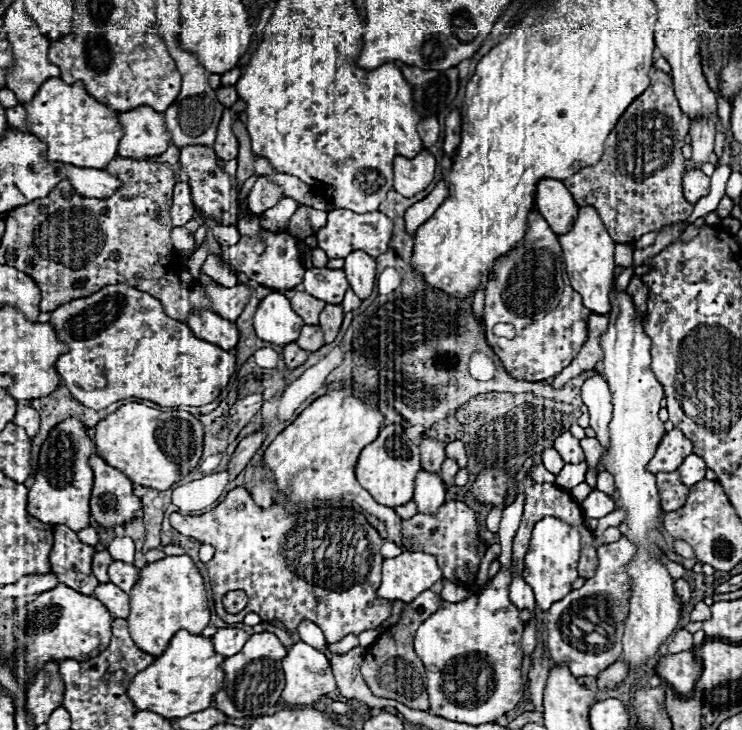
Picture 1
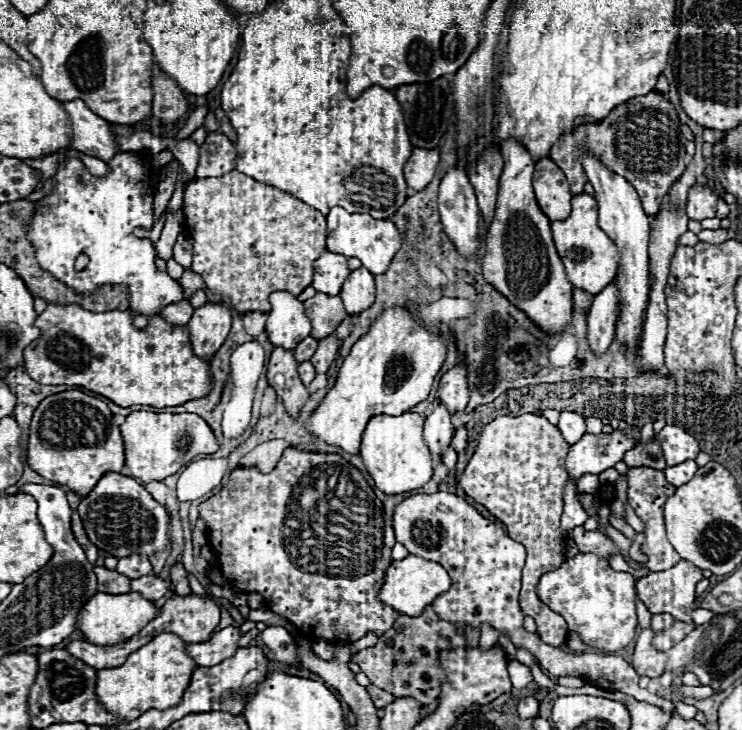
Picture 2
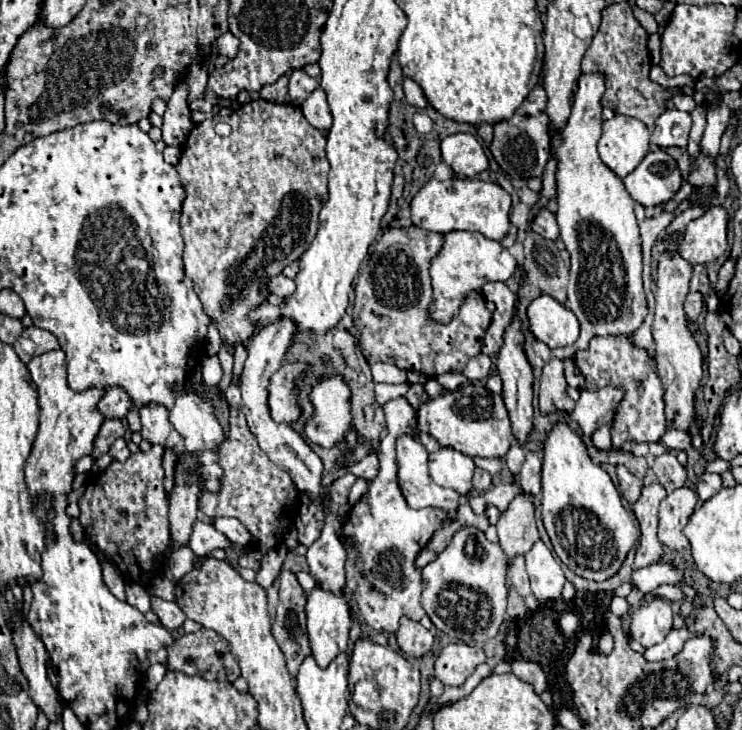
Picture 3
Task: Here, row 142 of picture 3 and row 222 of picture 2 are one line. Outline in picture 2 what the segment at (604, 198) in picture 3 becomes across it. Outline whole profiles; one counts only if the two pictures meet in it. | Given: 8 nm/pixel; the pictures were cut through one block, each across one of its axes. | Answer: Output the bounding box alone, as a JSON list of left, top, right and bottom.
[552,192,618,294]

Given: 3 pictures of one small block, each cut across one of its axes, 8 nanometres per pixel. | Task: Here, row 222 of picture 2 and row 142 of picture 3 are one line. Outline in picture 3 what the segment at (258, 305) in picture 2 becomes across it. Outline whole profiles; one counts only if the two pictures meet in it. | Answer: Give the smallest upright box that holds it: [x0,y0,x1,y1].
[176,100,330,348]

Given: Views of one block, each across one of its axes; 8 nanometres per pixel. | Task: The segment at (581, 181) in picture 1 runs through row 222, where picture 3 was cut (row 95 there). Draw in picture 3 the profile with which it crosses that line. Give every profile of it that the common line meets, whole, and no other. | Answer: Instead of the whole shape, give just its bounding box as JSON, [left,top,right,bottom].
[582,2,674,126]

